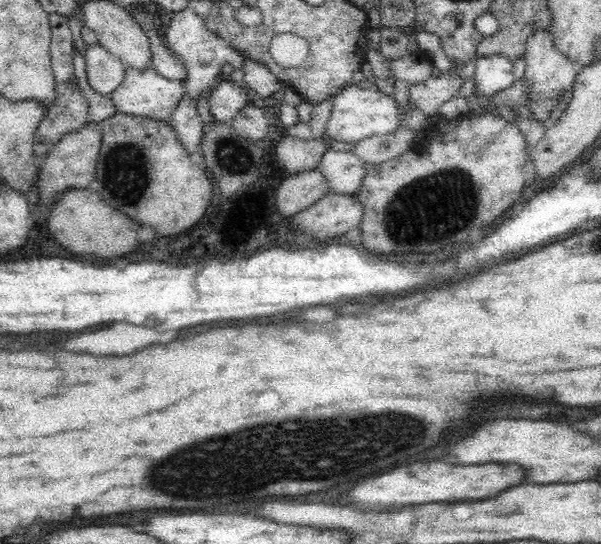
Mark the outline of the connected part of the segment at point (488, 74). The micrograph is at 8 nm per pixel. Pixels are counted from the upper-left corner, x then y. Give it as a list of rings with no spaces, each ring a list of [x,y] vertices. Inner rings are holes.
[[[503,54],[477,57],[475,63],[475,88],[481,96],[500,92],[515,82],[512,61]]]

